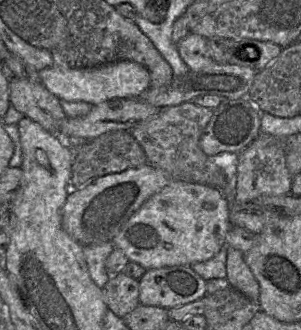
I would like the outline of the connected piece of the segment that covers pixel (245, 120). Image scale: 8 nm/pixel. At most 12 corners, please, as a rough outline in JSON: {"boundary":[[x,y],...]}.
{"boundary":[[248,96],[222,98],[200,137],[210,157],[240,153],[261,135]]}

